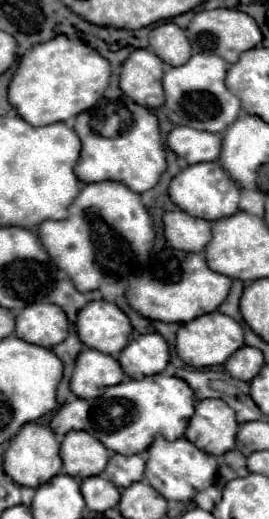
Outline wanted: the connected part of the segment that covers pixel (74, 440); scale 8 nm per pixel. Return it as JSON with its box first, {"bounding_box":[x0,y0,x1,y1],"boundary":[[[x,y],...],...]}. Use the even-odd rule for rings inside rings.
{"bounding_box":[60,432,110,480],"boundary":[[[68,432],[60,446],[60,458],[66,474],[84,480],[104,472],[110,452],[88,432]]]}

